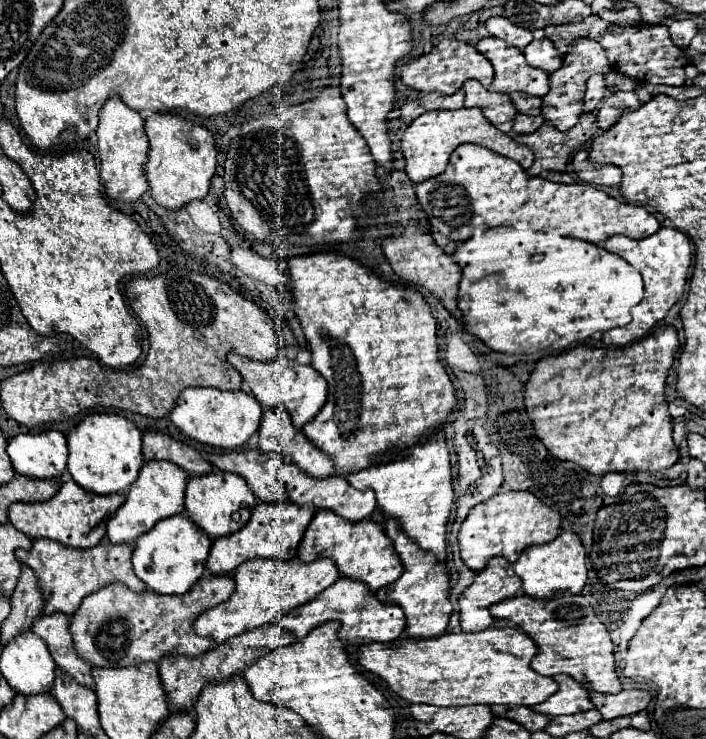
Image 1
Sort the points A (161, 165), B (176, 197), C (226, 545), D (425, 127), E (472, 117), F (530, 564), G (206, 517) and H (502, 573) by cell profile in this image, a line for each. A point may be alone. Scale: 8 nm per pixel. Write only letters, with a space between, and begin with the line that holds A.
A B
C
D E
F
G
H

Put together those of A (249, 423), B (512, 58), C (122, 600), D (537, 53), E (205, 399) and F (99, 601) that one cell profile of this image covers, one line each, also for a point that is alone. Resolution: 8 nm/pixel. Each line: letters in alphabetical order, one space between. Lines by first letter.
A E
B
C F
D

